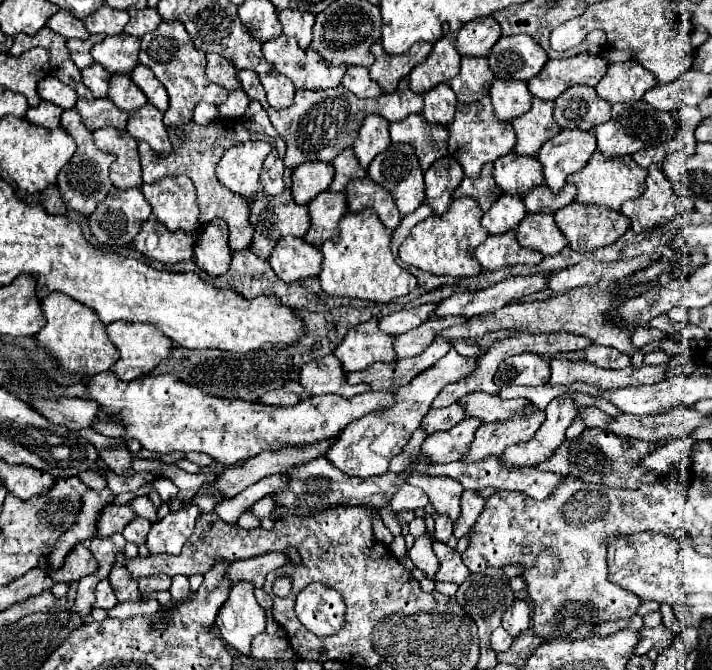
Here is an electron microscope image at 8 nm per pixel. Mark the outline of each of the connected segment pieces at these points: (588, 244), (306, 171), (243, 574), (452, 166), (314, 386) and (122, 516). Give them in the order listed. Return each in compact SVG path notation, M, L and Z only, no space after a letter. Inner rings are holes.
M572 202L572 204L564 206L562 210L558 210L554 214L554 218L556 218L556 224L562 230L562 234L568 238L570 248L576 252L594 252L602 246L608 246L614 240L618 240L630 228L630 220L622 212L610 210L604 206L580 204L580 202Z
M308 162L292 170L292 196L298 204L308 204L316 194L324 192L334 176L332 164Z
M270 552L270 554L254 556L248 560L236 560L228 568L228 578L232 582L250 580L256 584L256 588L262 588L266 574L276 568L282 568L286 562L288 562L288 556L284 552Z
M452 156L436 160L436 164L432 164L424 172L426 202L434 214L444 214L448 210L452 202L452 192L462 182L462 178L464 178L462 166Z
M330 356L330 366L326 362L304 364L304 368L300 368L298 382L310 396L312 394L340 394L344 398L352 398L368 390L366 384L358 384L358 386L346 384L342 364L334 356Z
M108 504L104 512L100 512L100 520L96 522L96 536L94 538L106 538L116 532L122 532L124 526L134 518L136 514L128 506L116 506Z

